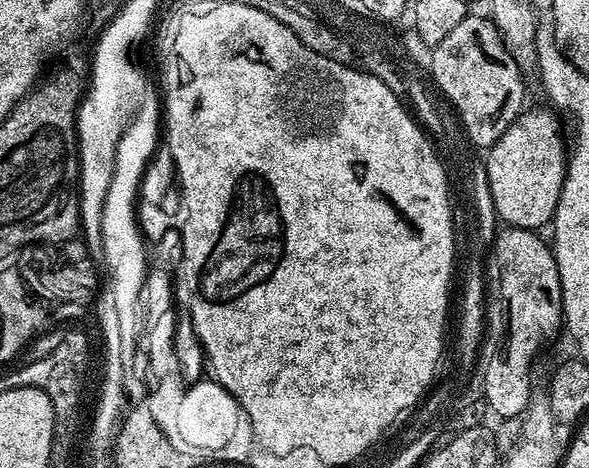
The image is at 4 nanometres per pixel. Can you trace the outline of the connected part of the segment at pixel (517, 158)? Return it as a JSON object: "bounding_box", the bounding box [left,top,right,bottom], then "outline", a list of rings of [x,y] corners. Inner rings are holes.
{"bounding_box":[484,108,567,230],"outline":[[[533,108],[522,111],[517,121],[488,149],[487,159],[484,161],[486,174],[489,176],[490,196],[496,215],[506,225],[515,228],[532,228],[541,230],[553,218],[553,211],[557,209],[559,194],[565,184],[565,170],[567,167],[567,140],[561,137],[561,124],[557,121],[558,113],[540,112]]]}

